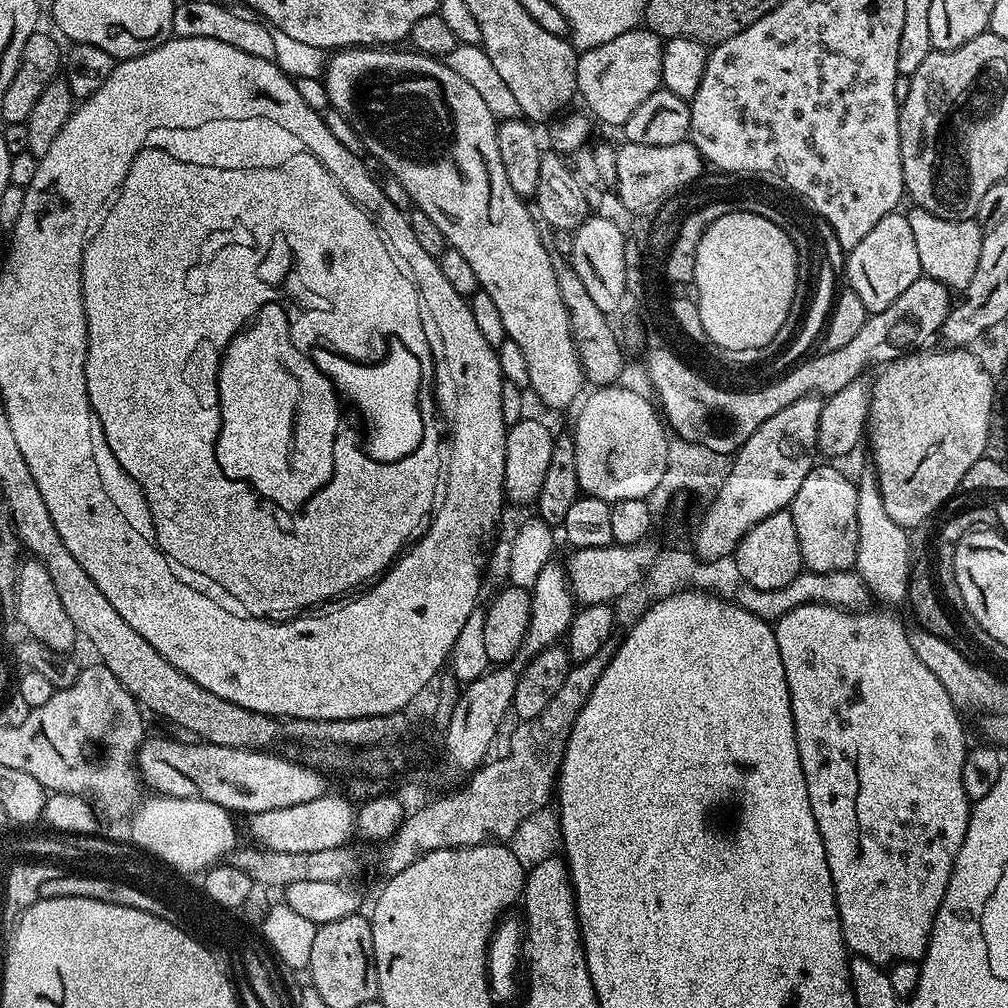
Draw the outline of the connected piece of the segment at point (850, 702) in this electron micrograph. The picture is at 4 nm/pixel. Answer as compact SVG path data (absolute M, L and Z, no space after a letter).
M807 604L798 610L800 616L800 668L794 668L792 665L792 616L783 616L781 620L775 621L774 631L776 633L776 652L782 654L782 666L786 668L786 686L790 690L790 710L794 718L794 734L798 742L798 758L802 762L802 774L806 778L806 790L810 798L810 810L814 814L814 822L818 822L818 834L822 838L822 846L826 850L826 862L830 866L830 874L834 882L834 890L836 891L836 909L840 915L840 925L842 926L842 934L844 942L849 953L866 958L870 962L881 966L891 966L897 964L899 960L914 960L919 961L924 955L924 951L928 948L928 939L932 933L932 927L936 921L938 910L942 906L942 898L946 894L946 886L950 882L950 874L954 870L954 862L958 850L962 850L962 842L966 838L966 830L968 829L968 817L970 815L970 801L966 790L962 786L962 766L964 759L968 756L969 745L964 744L964 724L960 721L962 717L961 709L957 708L956 703L950 698L950 694L946 690L946 686L942 686L942 682L938 682L938 678L934 678L934 674L930 674L930 670L926 670L926 665L918 659L918 654L914 654L914 646L910 646L910 638L908 637L909 629L904 628L904 624L896 616L891 616L888 612L876 612L877 610L867 612L843 612L840 608L831 608L825 604Z

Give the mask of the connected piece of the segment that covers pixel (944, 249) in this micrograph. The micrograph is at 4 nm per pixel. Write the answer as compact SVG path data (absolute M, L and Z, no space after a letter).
M915 206L910 210L906 215L913 231L914 242L917 243L921 271L936 281L941 281L949 289L963 290L968 288L970 279L974 278L978 259L981 257L982 242L984 241L983 228L977 224L975 219L940 219Z

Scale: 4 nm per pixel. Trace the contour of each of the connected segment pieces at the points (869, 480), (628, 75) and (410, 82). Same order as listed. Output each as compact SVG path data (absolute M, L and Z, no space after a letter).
M865 466L855 485L858 494L858 554L854 571L863 578L873 597L879 601L886 599L888 592L907 593L914 563L909 533L898 522L894 522L894 518L890 518L890 513L886 511L875 468Z
M646 26L631 28L626 34L618 34L618 38L613 38L611 42L602 42L602 46L597 48L583 49L576 61L576 91L579 99L584 99L584 104L589 109L584 108L604 124L623 126L630 118L630 114L634 114L634 110L638 110L638 106L642 106L642 102L650 98L650 94L661 91L663 53L664 44L661 37Z
M357 46L337 51L333 55L336 57L328 64L328 73L323 73L322 76L324 89L328 91L329 105L336 108L338 114L347 118L350 126L354 126L358 138L362 138L365 153L369 157L372 155L381 164L379 167L383 171L390 173L394 178L398 178L398 182L402 182L402 186L406 186L406 193L412 199L413 205L417 209L425 211L430 216L431 221L438 226L447 243L454 250L458 250L458 254L464 255L469 260L470 267L473 268L481 289L486 294L490 294L494 306L498 306L498 314L502 314L502 326L506 326L507 339L518 342L518 350L522 350L522 354L526 358L526 370L530 370L530 382L528 383L530 392L533 392L548 408L568 408L572 403L575 405L585 391L586 381L579 362L579 354L576 352L575 342L572 340L567 308L563 305L562 296L558 290L550 256L546 254L546 249L542 246L541 239L538 238L533 213L531 212L532 215L528 213L528 208L524 205L527 203L521 196L514 194L514 190L510 190L510 181L506 178L506 169L502 167L502 154L498 154L498 134L496 133L498 120L495 116L492 116L489 107L482 102L481 95L466 82L466 79L460 78L443 59L435 56L425 56L415 50L407 50L408 52L396 51L400 50L389 50L384 46Z

